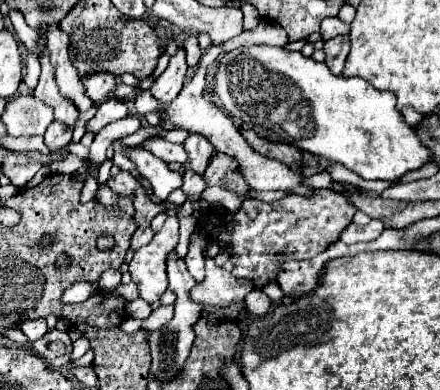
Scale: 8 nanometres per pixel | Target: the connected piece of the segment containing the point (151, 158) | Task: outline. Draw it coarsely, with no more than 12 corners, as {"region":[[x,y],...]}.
{"region":[[124,148],[154,194],[166,200],[182,188],[182,174],[144,148]]}

